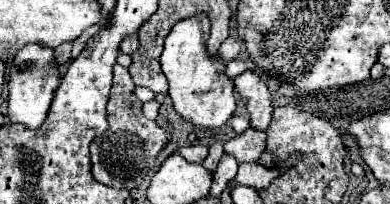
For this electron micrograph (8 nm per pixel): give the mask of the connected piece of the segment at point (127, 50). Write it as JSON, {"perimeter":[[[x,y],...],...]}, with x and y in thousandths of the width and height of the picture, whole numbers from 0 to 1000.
{"perimeter":[[[346,157],[346,167],[321,176],[321,186],[310,196],[310,216],[305,216],[305,245],[310,245],[315,265],[341,265],[351,235],[356,235],[356,186],[351,186],[351,157]]]}

